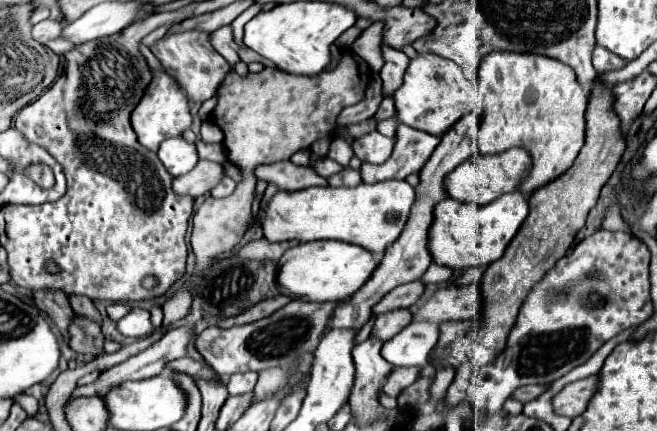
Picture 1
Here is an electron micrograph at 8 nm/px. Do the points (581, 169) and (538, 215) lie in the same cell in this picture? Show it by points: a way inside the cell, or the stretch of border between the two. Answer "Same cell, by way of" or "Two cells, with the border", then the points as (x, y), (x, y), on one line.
Same cell, by way of (557, 191)

